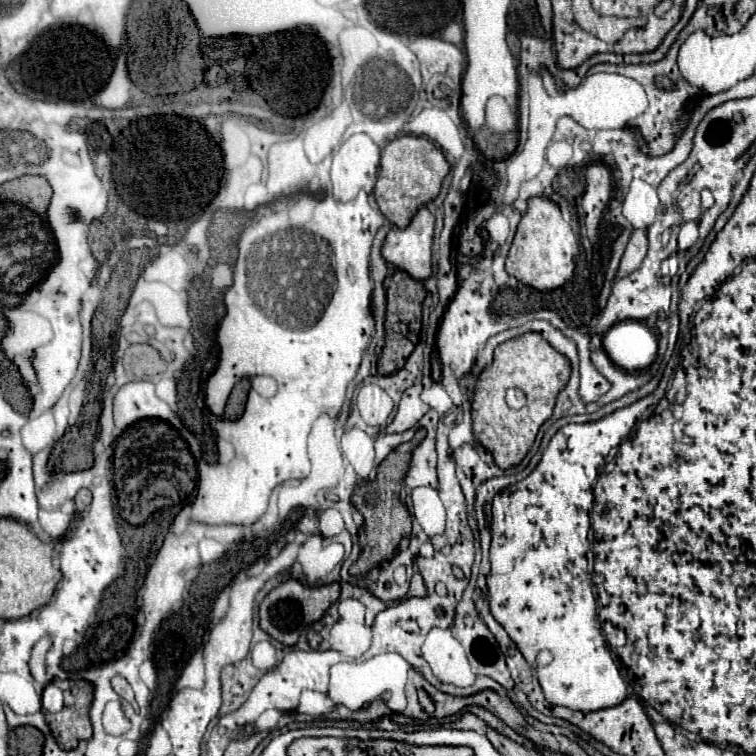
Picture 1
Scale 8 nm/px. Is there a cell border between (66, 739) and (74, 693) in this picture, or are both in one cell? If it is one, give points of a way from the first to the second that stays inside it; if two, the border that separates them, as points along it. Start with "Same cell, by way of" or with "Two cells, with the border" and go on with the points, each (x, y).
Same cell, by way of (67, 737)

